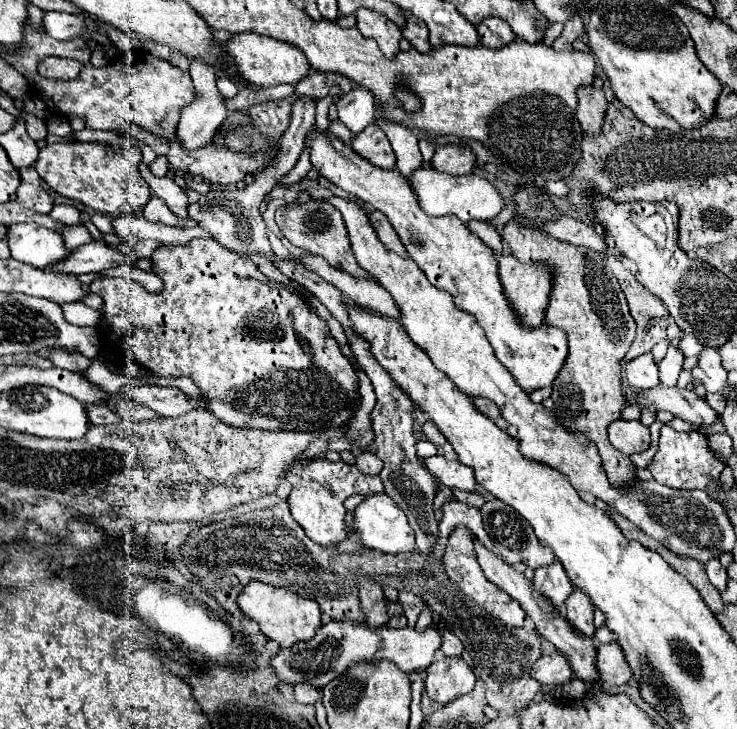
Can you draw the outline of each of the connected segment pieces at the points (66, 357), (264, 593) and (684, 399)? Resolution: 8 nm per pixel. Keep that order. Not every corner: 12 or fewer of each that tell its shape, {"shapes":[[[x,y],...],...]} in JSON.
{"shapes":[[[53,349],[47,359],[69,371],[83,371],[89,359]],[[243,587],[237,605],[279,647],[311,639],[321,611],[283,587]],[[657,385],[627,405],[669,411],[699,427],[719,415],[691,389]]]}

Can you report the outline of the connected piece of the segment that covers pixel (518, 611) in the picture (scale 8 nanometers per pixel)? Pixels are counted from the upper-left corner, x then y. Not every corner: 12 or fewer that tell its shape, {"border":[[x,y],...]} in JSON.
{"border":[[455,527],[443,567],[483,615],[523,627],[523,607],[491,583],[473,531]]}

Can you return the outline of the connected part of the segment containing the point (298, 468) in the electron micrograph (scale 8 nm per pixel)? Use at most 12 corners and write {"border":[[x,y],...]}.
{"border":[[299,461],[291,515],[319,545],[347,539],[347,497],[383,491],[355,465]]}

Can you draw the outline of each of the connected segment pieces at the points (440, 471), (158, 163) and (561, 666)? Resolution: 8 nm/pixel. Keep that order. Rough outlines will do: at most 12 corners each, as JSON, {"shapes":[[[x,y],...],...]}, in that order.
{"shapes":[[[443,455],[425,459],[425,467],[443,485],[477,491],[471,467]],[[157,157],[149,165],[155,177],[165,177],[169,171],[167,157]],[[559,651],[539,657],[531,677],[543,687],[563,685],[571,667]]]}

